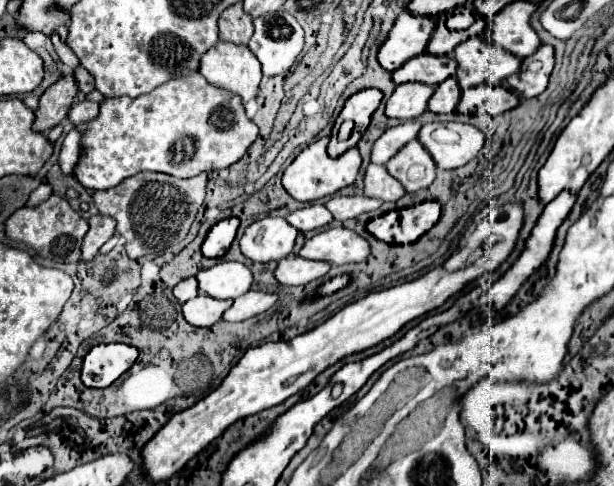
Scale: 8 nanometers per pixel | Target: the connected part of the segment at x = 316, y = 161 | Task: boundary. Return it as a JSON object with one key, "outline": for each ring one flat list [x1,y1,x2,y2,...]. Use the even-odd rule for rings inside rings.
{"outline":[[322,137,318,139,316,143,308,145,290,165,288,169,284,171,284,177,282,177,282,185,284,189,296,199,296,201,302,201,302,203,310,203,310,201,316,201,316,199,322,199,326,195,332,195,348,185,352,185,356,181,356,175,360,171,360,165,362,165,362,157,360,157,360,151,354,147,354,149,348,149,346,153,342,153,340,157,332,159,328,157,326,153,326,147,330,143,330,137]]}

